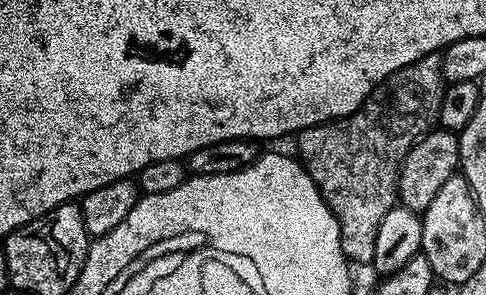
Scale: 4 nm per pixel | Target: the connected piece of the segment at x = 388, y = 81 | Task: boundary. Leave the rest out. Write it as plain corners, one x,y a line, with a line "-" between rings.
442,52
430,53
413,64
398,69
389,75
363,101
356,113
348,117
336,117
323,125
314,125
298,134
299,153
302,164
319,189
323,202
333,211
339,220
341,247
348,262
370,266
377,251
377,231
381,219
395,208
399,195
399,169
407,157
407,152
414,147
420,137
426,137
436,128
439,120
439,108
443,98
445,82
443,79

